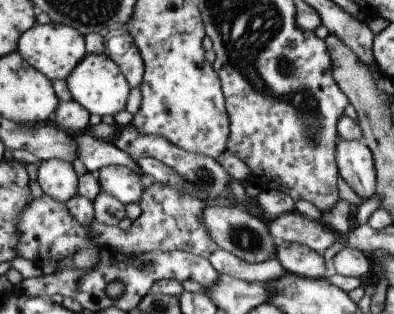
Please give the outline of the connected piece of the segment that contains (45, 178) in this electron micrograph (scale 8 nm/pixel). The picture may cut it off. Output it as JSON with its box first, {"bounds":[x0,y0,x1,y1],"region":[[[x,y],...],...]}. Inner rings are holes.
{"bounds":[37,158,80,202],"region":[[[53,158],[41,161],[37,181],[42,191],[58,202],[68,202],[78,195],[80,178],[71,162]]]}

